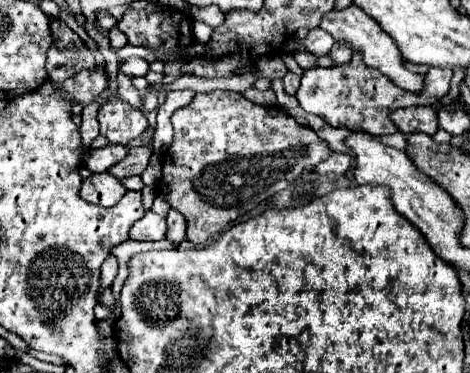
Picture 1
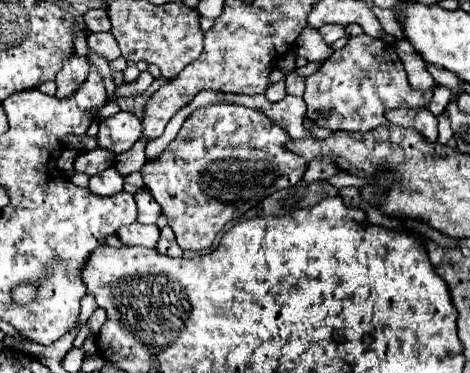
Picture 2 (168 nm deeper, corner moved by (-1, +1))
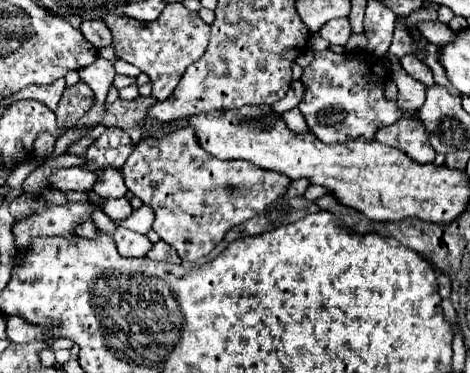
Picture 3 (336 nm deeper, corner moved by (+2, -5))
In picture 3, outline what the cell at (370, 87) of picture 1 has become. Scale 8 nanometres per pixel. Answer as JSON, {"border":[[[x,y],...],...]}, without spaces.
{"border":[[[316,52],[300,80],[304,84],[304,98],[298,108],[304,114],[310,132],[322,142],[346,142],[358,136],[372,140],[378,128],[394,124],[404,114],[396,100],[388,100],[384,94],[388,70],[384,58],[376,54]]]}

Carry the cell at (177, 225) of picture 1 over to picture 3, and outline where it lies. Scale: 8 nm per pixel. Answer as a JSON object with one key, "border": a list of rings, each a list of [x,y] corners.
{"border":[[[162,240],[152,246],[152,250],[148,252],[148,258],[150,258],[150,260],[166,260],[166,262],[180,264],[180,258],[178,258],[176,250],[174,250],[170,244],[164,244]]]}

